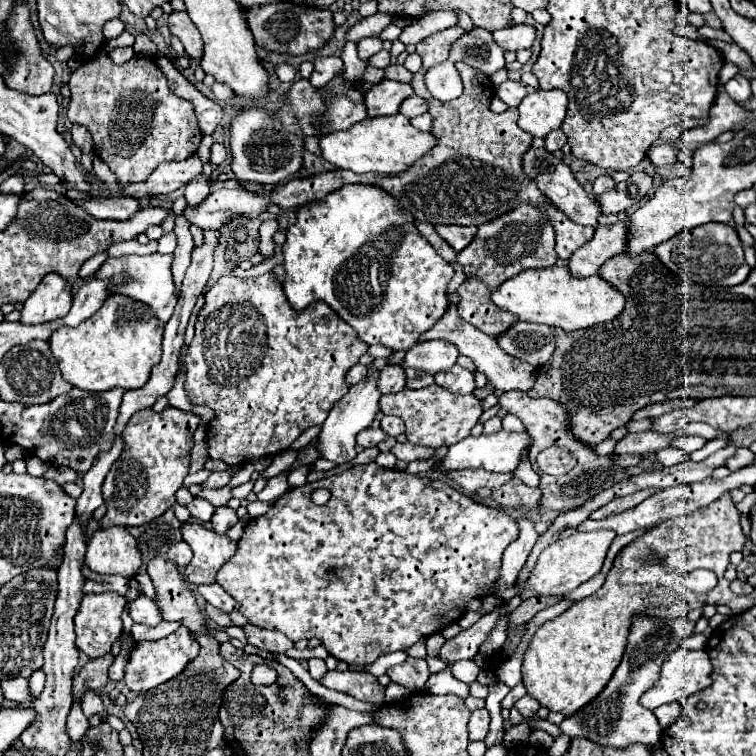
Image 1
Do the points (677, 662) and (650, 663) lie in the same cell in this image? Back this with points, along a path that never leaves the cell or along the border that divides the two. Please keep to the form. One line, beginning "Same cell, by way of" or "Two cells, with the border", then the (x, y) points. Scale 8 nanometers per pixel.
Two cells, with the border (653, 711), (645, 708), (640, 703), (641, 696), (647, 690), (650, 690), (655, 685), (655, 682), (659, 681), (663, 662), (677, 648), (681, 647)

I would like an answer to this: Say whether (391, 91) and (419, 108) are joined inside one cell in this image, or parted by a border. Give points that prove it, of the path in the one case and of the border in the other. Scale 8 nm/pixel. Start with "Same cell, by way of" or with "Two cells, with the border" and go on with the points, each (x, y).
Two cells, with the border (398, 113), (399, 108), (401, 107), (401, 102), (406, 97), (409, 97), (411, 96), (411, 94), (414, 93)

